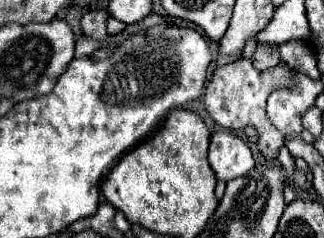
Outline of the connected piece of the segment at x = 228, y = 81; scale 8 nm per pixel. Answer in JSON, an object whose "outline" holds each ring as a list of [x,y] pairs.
{"outline":[[[241,57],[235,63],[229,63],[229,65],[215,69],[215,73],[205,89],[203,101],[205,101],[207,113],[211,115],[211,119],[217,125],[231,129],[231,131],[245,131],[247,127],[253,127],[257,131],[255,145],[261,151],[261,155],[267,161],[277,161],[277,153],[283,147],[283,133],[279,129],[275,129],[271,119],[267,119],[265,105],[267,105],[271,91],[283,89],[283,87],[293,87],[293,71],[285,61],[281,61],[273,69],[257,71],[247,57]]]}

